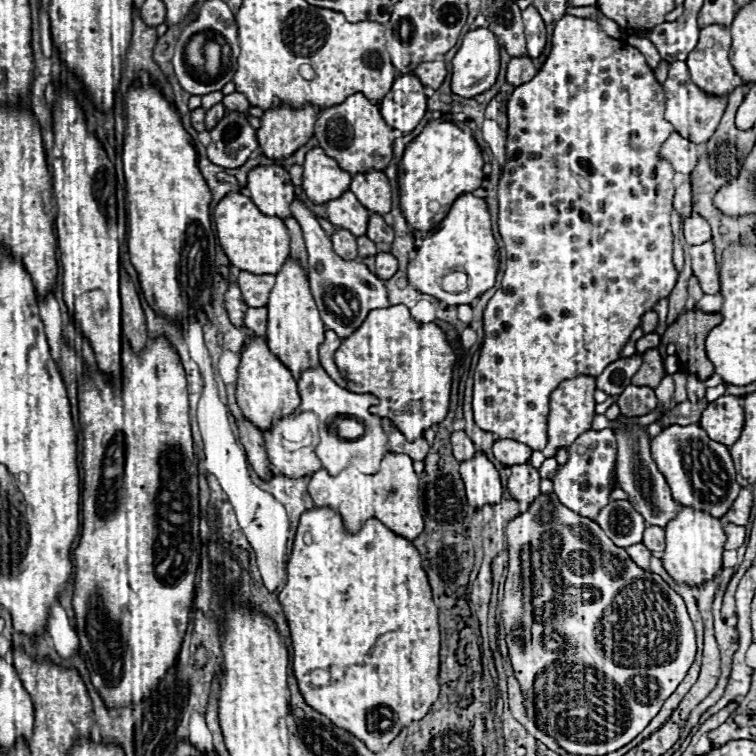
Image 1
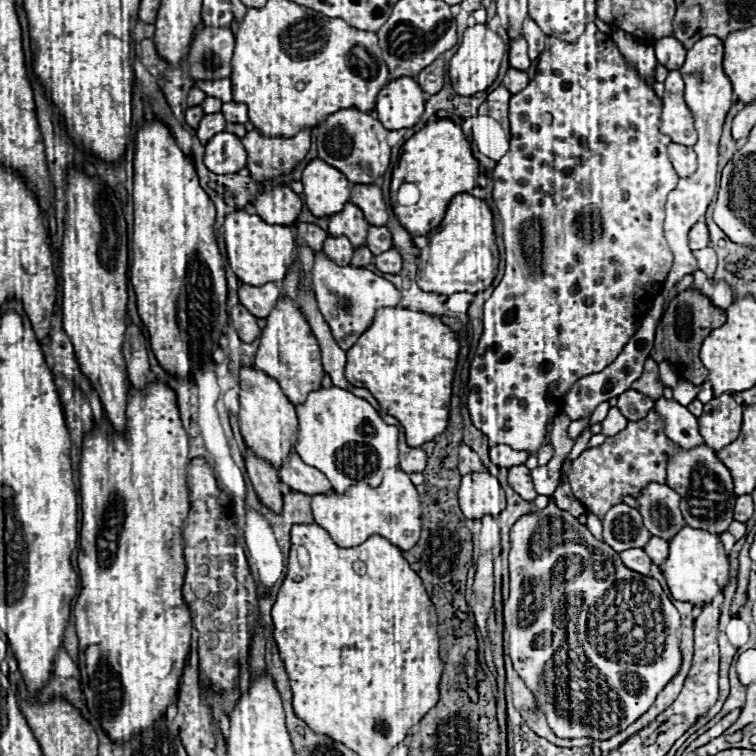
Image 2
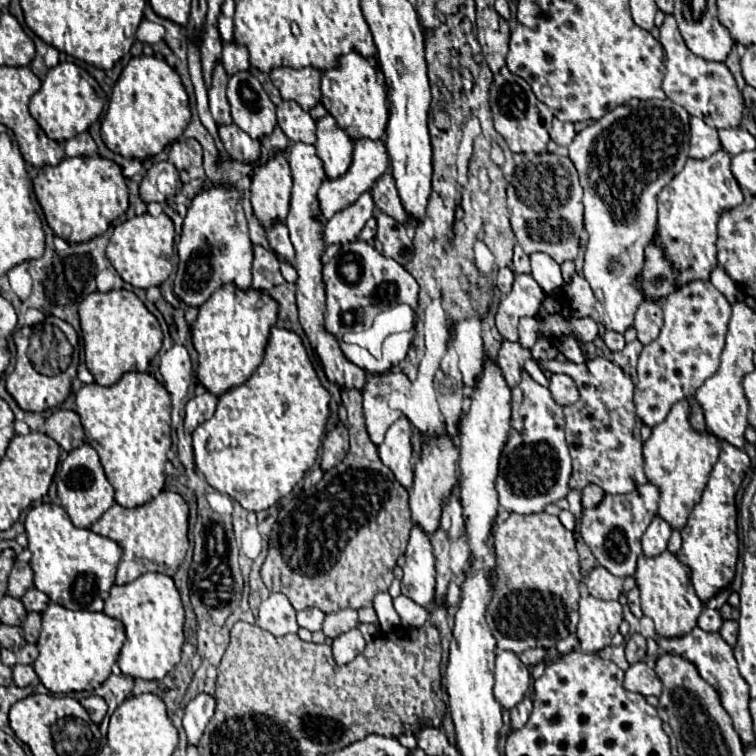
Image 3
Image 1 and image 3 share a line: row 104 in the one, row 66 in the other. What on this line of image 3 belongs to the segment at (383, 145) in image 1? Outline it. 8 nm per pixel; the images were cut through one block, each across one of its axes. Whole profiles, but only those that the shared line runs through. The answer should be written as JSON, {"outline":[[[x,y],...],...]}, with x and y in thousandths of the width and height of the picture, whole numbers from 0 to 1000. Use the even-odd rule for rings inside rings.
{"outline":[[[460,69],[447,77],[447,87],[426,95],[426,138],[460,175],[466,185],[489,183],[503,185],[511,161],[513,161],[513,143],[511,143],[511,116],[500,106],[500,87],[489,77],[476,74],[474,69]]]}

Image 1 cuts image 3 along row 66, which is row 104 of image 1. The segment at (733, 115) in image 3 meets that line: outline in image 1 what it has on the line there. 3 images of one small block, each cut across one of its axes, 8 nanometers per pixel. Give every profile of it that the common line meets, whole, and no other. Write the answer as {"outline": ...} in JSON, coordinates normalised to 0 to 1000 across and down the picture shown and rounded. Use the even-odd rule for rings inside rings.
{"outline":[[[907,82],[886,85],[884,103],[876,114],[878,114],[878,124],[881,124],[881,159],[892,167],[892,172],[918,190],[929,190],[929,188],[939,185],[939,180],[944,177],[944,169],[950,169],[950,161],[960,146],[963,127],[944,127],[944,124],[934,124],[931,119],[926,119],[913,106]]]}

